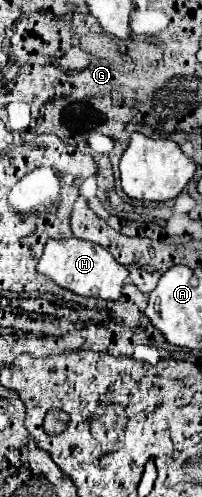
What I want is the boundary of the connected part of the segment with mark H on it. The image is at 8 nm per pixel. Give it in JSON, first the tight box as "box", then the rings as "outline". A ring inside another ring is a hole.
{"box":[36,236,128,300],"outline":[[[74,236],[68,240],[48,240],[36,270],[48,276],[60,288],[66,288],[78,296],[92,296],[100,300],[118,300],[124,280],[128,278],[128,270],[118,264],[106,248]]]}

